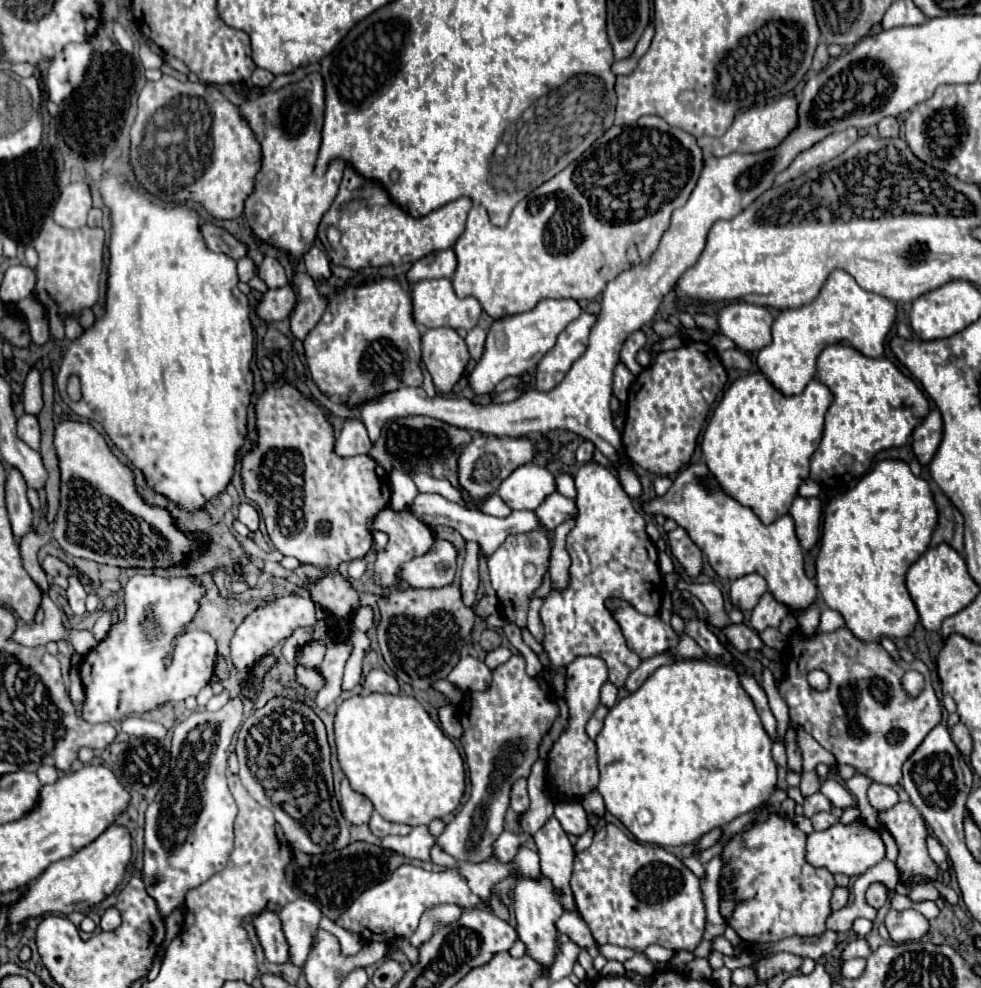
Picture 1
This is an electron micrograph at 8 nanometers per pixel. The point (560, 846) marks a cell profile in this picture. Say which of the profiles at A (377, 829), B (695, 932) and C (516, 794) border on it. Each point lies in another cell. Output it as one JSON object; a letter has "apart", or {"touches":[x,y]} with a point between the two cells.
{"A":"apart","B":{"touches":[570,884]},"C":"apart"}

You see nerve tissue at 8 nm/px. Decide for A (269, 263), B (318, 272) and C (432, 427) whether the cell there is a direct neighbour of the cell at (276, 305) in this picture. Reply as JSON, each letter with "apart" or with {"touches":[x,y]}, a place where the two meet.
{"A":{"touches":[277,287]},"B":"apart","C":"apart"}

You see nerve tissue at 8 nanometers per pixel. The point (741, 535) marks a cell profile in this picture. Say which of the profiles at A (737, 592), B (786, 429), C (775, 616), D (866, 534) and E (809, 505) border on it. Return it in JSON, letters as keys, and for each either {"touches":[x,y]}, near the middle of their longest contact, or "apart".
{"A":{"touches":[757,574]},"B":{"touches":[737,500]},"C":{"touches":[777,601]},"D":{"touches":[817,589]},"E":{"touches":[795,533]}}

